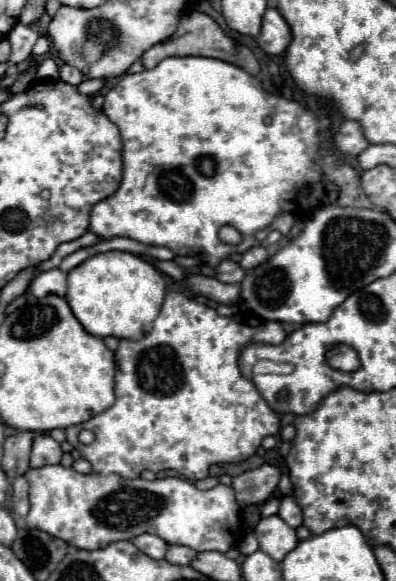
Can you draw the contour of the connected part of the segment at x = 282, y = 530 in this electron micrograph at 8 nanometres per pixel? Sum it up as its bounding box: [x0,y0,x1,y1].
[255,515,299,561]

